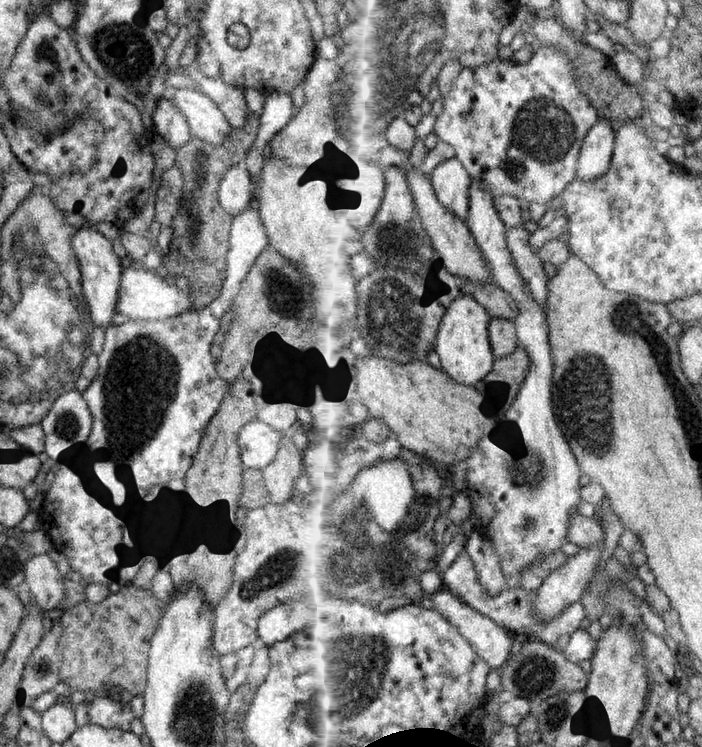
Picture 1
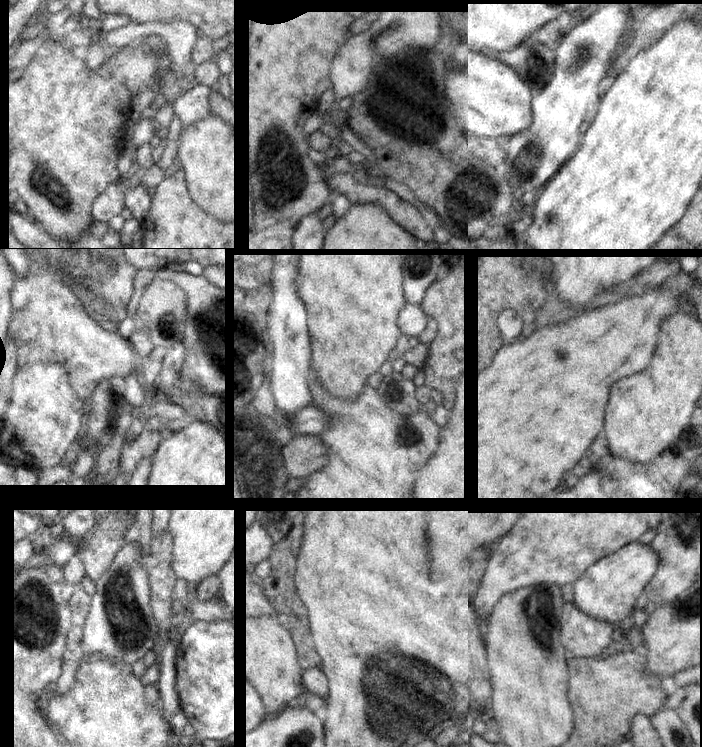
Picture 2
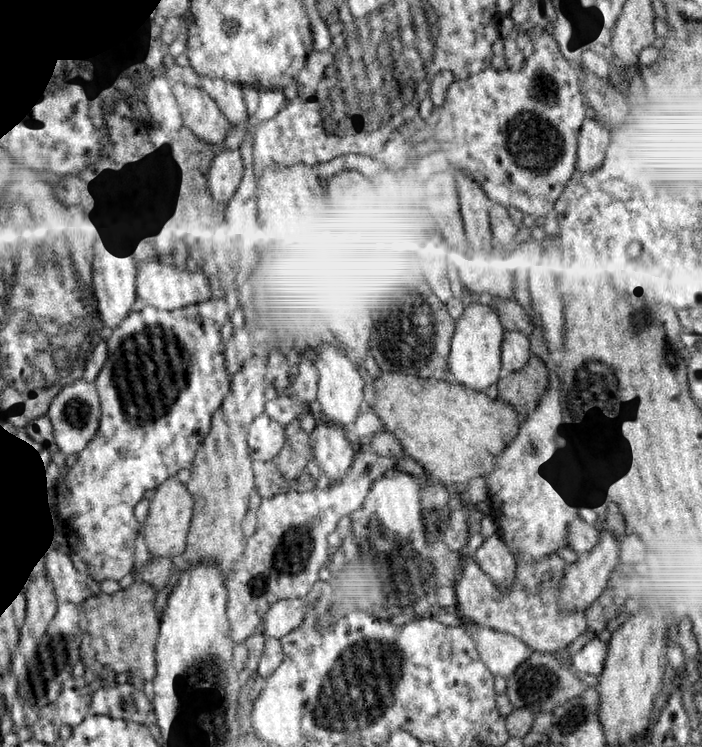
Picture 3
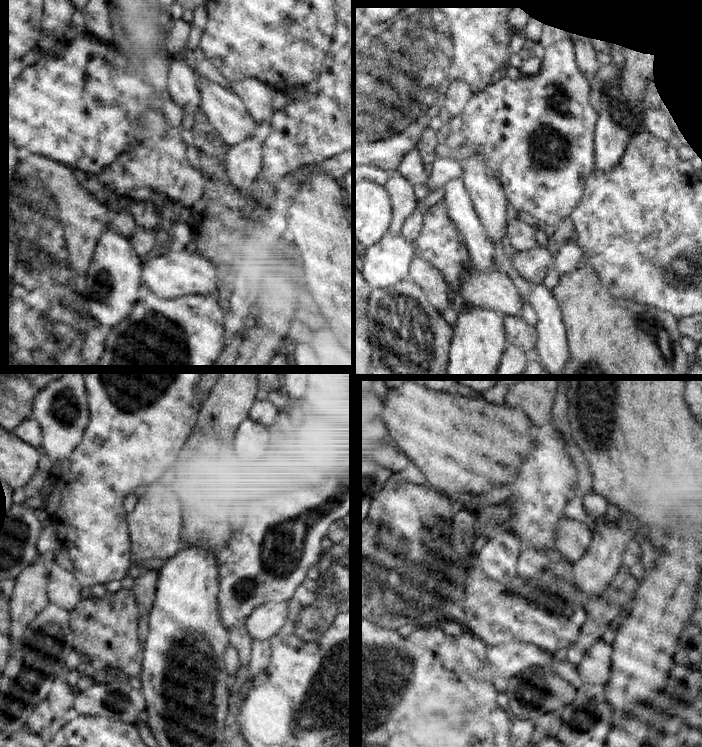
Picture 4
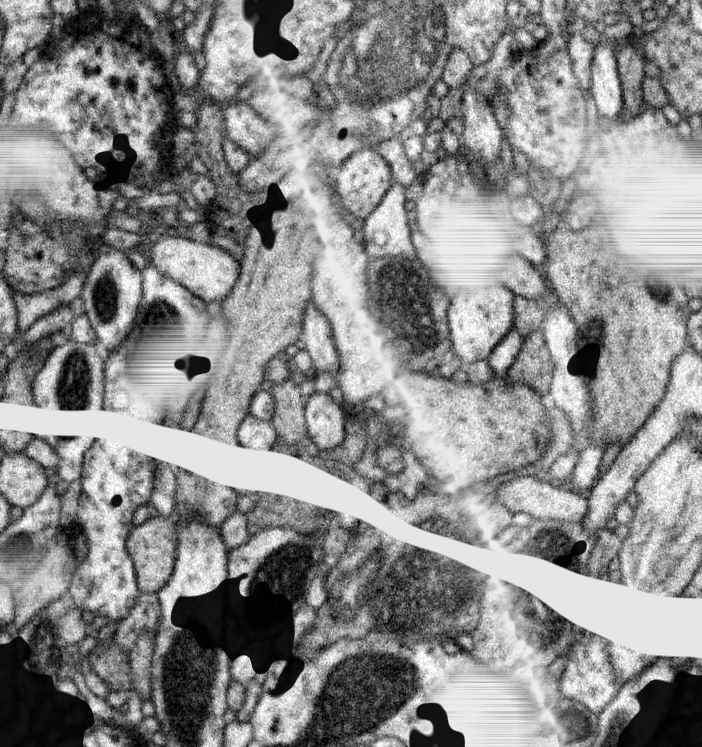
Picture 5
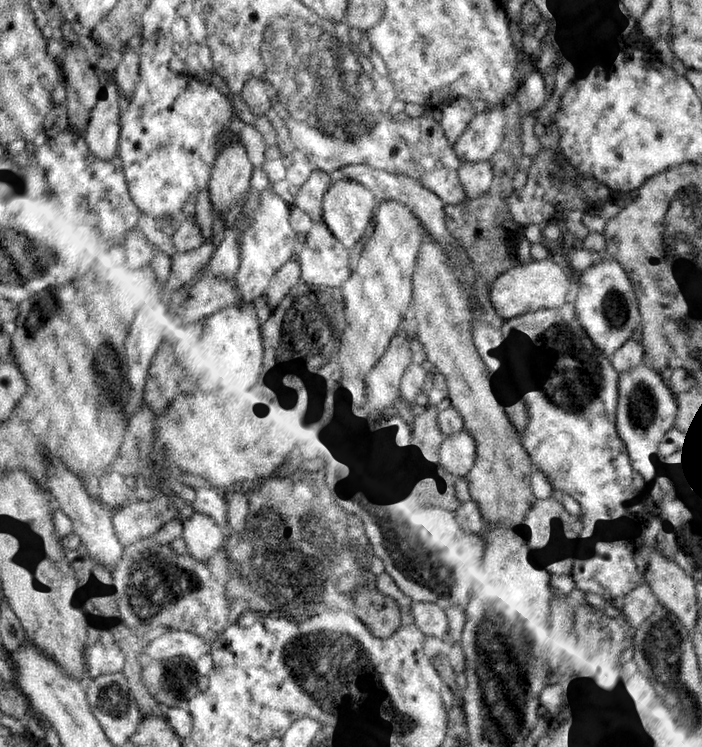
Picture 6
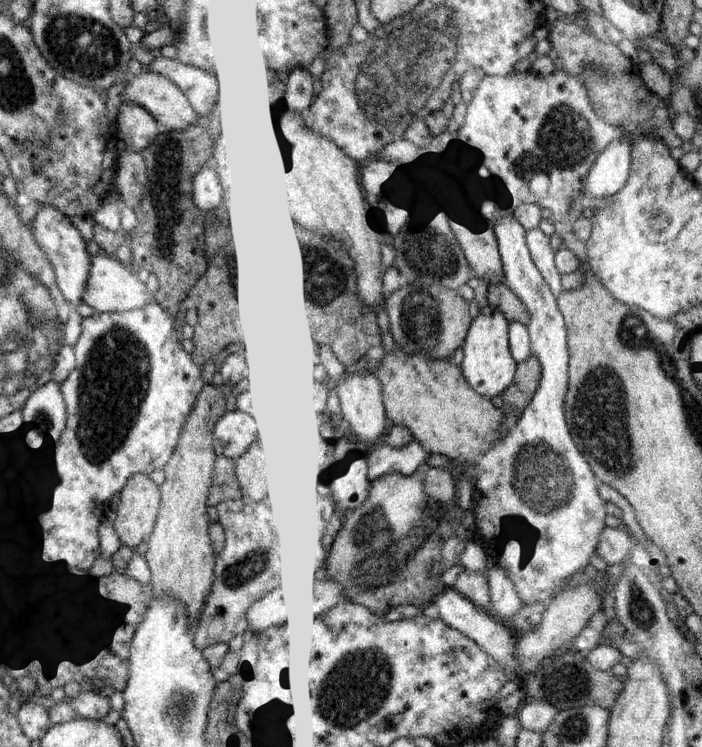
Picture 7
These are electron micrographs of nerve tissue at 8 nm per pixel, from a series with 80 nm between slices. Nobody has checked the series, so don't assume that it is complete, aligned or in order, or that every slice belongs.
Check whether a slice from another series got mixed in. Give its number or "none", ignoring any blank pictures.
2

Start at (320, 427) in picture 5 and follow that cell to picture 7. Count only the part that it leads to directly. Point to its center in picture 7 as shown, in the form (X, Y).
(349, 485)

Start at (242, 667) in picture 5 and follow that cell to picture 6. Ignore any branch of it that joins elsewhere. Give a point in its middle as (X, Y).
(432, 621)

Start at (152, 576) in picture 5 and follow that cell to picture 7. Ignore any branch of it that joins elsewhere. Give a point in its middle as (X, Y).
(140, 501)

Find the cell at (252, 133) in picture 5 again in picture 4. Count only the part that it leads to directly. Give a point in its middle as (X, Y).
(226, 113)

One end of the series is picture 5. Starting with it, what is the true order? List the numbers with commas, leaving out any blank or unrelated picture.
5, 6, 4, 3, 1, 7

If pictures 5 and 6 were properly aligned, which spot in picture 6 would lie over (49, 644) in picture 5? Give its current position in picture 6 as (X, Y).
(657, 630)

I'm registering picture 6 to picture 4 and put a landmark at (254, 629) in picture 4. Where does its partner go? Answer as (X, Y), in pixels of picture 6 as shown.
(437, 624)

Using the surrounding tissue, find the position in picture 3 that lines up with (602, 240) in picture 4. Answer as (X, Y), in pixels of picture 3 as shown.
(587, 233)

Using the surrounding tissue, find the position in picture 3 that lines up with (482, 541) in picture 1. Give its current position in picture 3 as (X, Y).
(491, 551)

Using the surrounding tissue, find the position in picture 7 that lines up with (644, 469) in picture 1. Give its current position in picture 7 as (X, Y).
(659, 477)

